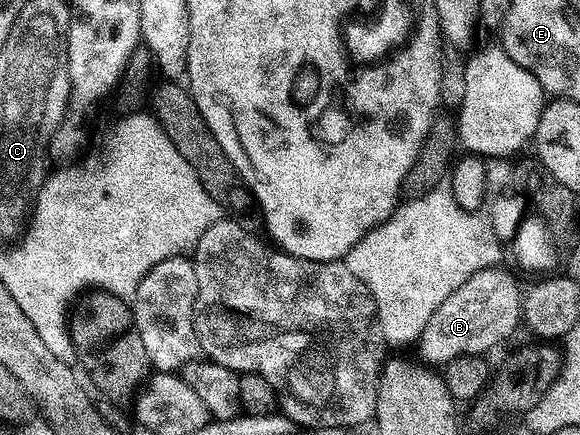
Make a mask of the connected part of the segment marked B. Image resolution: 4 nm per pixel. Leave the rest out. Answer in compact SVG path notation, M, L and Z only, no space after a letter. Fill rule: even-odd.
M494 267L478 271L441 302L417 341L418 359L424 365L439 368L459 356L485 354L507 339L520 325L521 290L514 278L501 269Z

